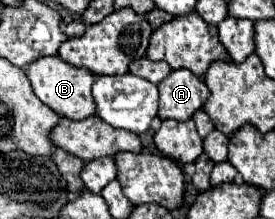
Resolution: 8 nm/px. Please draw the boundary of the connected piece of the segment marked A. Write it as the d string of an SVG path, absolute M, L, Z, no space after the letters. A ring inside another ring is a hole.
M187 69L171 71L159 85L159 119L191 119L209 97L205 83Z

